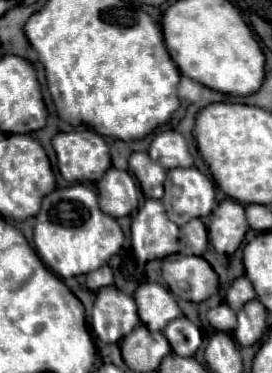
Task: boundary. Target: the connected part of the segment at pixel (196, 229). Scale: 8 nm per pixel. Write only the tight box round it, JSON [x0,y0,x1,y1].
[181,218,207,256]

